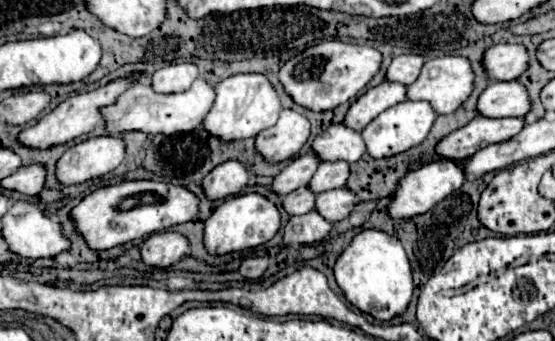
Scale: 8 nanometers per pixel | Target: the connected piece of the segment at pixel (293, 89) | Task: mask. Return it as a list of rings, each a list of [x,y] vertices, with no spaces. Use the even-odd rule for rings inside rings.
[[[330,39],[330,41],[320,41],[304,49],[294,59],[286,61],[278,77],[286,93],[298,105],[312,111],[328,111],[354,99],[372,81],[380,65],[382,65],[382,53],[378,49]]]

